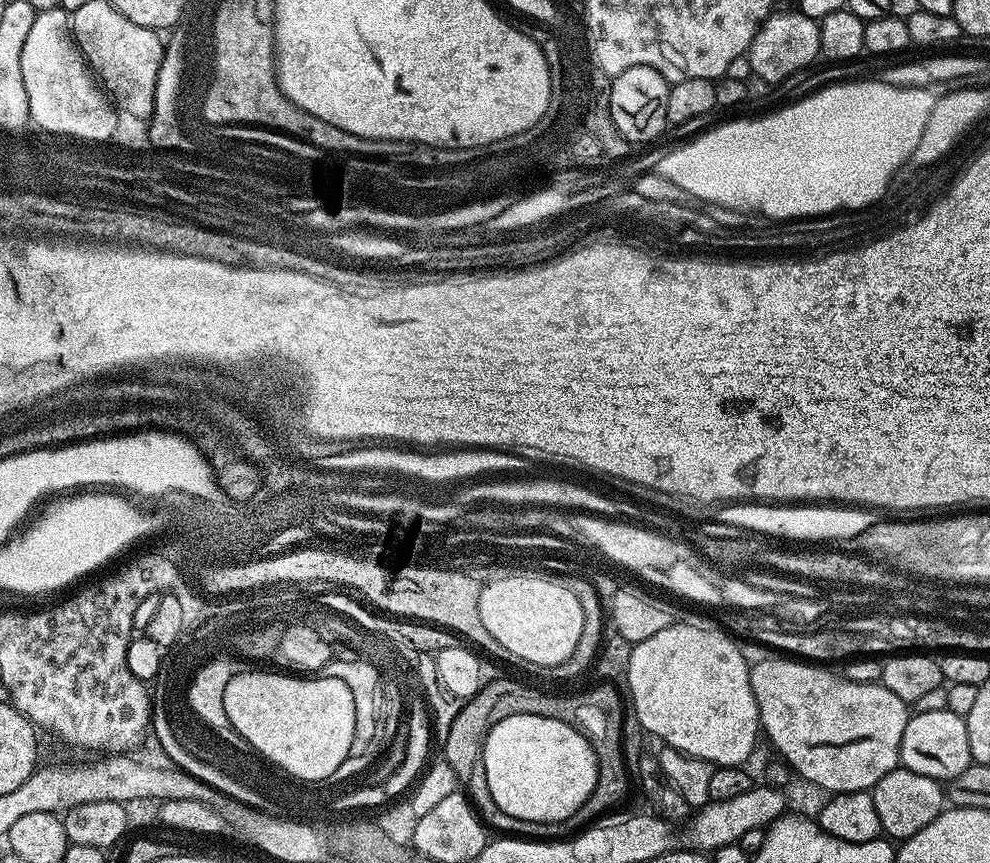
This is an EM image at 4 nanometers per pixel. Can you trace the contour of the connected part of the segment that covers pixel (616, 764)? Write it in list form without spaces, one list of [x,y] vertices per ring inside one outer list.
[[[596,692],[596,696],[586,696],[584,694],[584,708],[576,708],[576,716],[580,716],[580,731],[587,737],[591,732],[596,732],[596,738],[592,741],[592,748],[596,751],[598,778],[592,791],[592,797],[570,819],[563,821],[559,827],[535,824],[529,820],[521,820],[516,824],[519,819],[513,816],[508,820],[510,814],[506,810],[496,812],[496,798],[488,796],[488,790],[484,787],[479,775],[472,775],[472,781],[466,784],[466,792],[476,811],[480,813],[485,825],[489,825],[490,821],[496,820],[496,825],[500,824],[499,828],[496,829],[497,833],[525,840],[554,841],[561,839],[561,837],[571,837],[573,834],[589,827],[593,822],[599,821],[605,814],[611,813],[614,800],[618,801],[618,798],[622,798],[627,801],[629,799],[628,764],[624,761],[624,713],[626,712],[626,704],[624,700],[616,704],[616,699],[621,696],[612,696],[612,692]]]

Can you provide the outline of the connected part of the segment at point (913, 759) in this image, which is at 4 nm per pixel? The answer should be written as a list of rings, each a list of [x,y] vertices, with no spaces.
[[[947,708],[909,715],[900,743],[900,764],[903,767],[930,779],[947,782],[962,774],[962,770],[966,770],[971,763],[973,758],[965,717],[954,714]]]

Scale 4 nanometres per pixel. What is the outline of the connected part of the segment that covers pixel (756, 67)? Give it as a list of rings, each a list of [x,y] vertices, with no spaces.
[[[799,10],[773,11],[757,30],[746,55],[752,67],[752,75],[757,81],[760,79],[768,84],[783,85],[812,66],[807,64],[814,63],[816,56],[818,60],[821,55],[820,25],[815,19],[805,16]]]

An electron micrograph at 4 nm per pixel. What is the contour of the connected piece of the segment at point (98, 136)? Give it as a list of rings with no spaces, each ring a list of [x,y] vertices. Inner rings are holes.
[[[60,6],[37,11],[34,26],[26,42],[22,42],[22,82],[26,82],[26,98],[30,102],[30,120],[45,134],[75,136],[79,140],[108,142],[113,139],[118,112],[113,101],[98,83],[93,71],[80,53],[72,36],[70,16]]]

